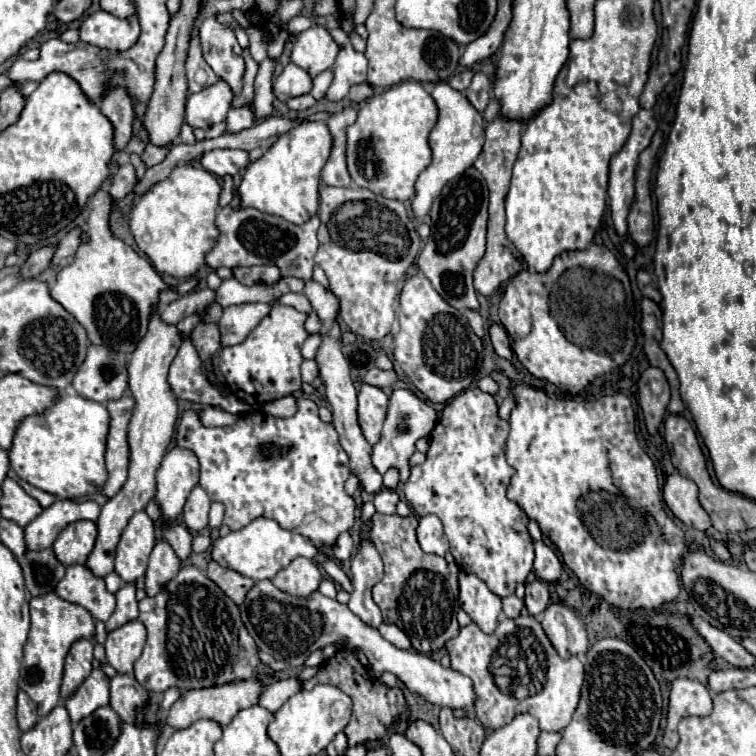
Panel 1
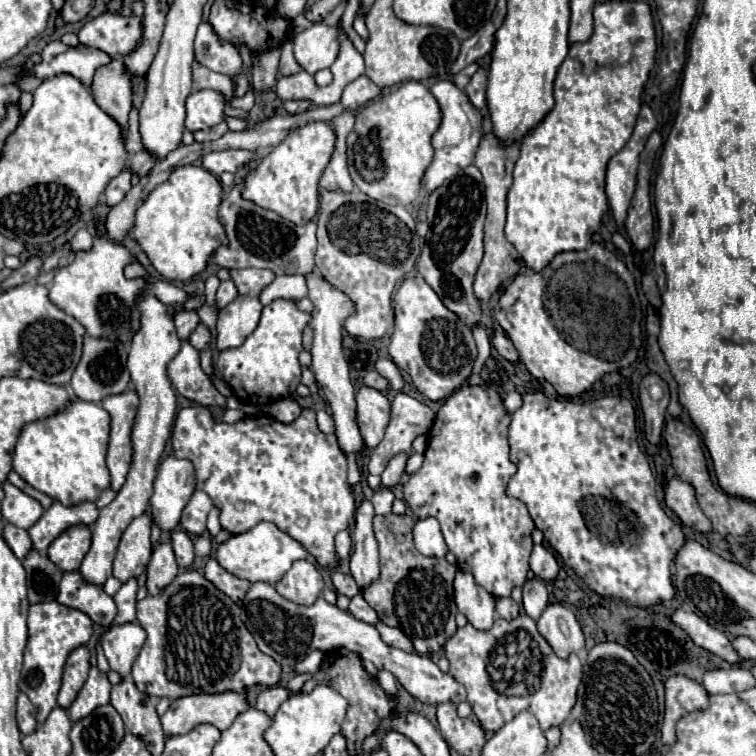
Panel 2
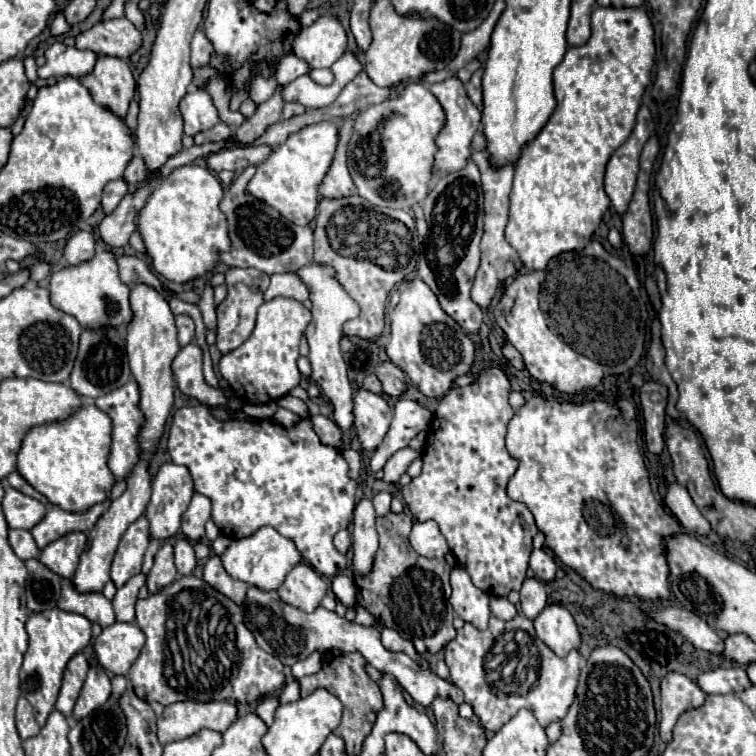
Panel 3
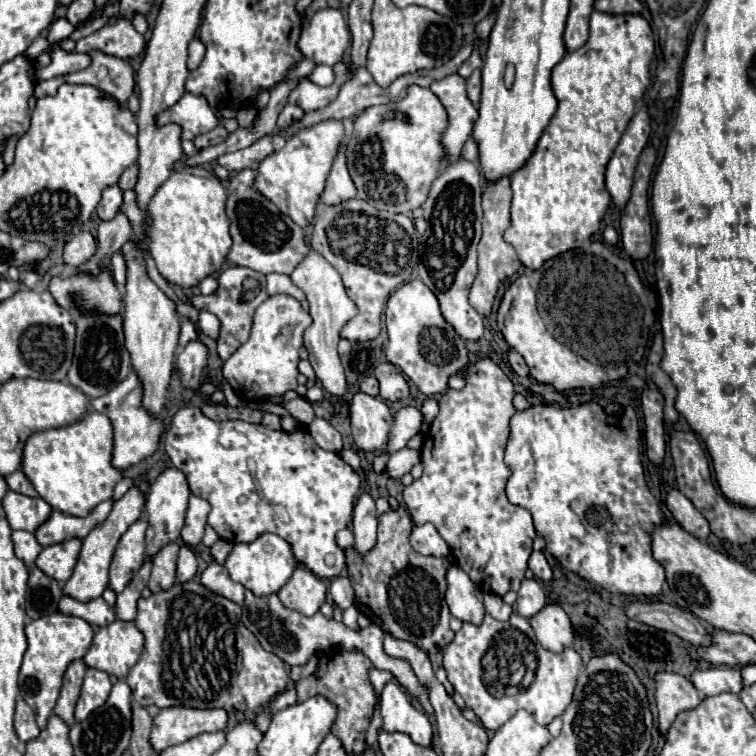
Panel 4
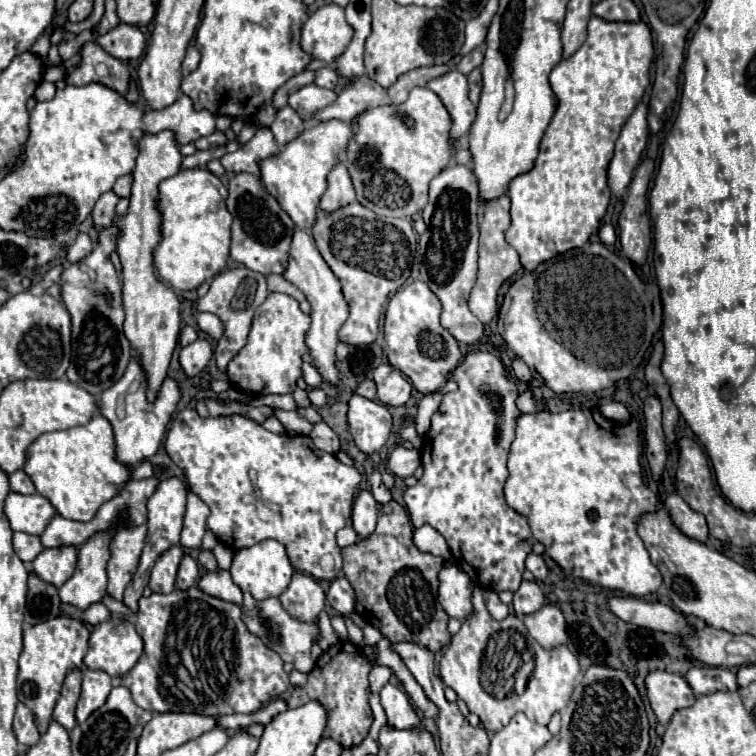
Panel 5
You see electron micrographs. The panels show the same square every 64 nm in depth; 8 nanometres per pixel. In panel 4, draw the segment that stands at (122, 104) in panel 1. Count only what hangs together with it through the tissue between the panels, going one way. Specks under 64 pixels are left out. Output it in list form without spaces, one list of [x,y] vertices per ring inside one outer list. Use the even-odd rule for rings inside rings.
[[[100,50],[88,52],[88,56],[92,60],[88,68],[61,78],[56,77],[40,81],[40,96],[54,96],[58,87],[66,82],[70,84],[90,84],[90,86],[100,88],[108,96],[116,98],[120,104],[126,104],[126,100],[134,92],[134,70],[132,70],[132,66],[122,58],[108,56]]]

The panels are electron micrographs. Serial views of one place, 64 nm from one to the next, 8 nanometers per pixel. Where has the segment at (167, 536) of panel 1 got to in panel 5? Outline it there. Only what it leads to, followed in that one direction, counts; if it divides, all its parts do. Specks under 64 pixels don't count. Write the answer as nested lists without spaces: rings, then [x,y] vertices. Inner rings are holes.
[[[186,554],[182,564],[180,564],[180,570],[178,570],[178,578],[176,578],[176,588],[184,590],[184,588],[190,588],[194,586],[198,580],[198,564]]]

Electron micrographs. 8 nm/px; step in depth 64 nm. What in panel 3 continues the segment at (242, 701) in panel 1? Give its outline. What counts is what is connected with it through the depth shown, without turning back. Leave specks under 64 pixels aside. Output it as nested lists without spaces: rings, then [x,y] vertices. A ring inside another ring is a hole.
[[[174,702],[158,718],[160,744],[184,740],[204,728],[224,732],[236,720],[236,702]]]

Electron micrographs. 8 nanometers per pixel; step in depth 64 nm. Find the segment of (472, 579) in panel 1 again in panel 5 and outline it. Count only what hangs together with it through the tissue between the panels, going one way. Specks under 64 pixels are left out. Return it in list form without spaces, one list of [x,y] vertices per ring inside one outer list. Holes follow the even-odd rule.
[[[448,564],[440,570],[440,588],[438,588],[438,602],[444,612],[452,618],[464,620],[472,614],[472,580],[454,564]]]

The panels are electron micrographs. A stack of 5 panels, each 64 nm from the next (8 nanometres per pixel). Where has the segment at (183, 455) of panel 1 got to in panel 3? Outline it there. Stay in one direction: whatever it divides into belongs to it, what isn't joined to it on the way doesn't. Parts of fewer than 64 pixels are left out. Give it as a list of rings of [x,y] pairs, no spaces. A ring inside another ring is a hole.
[[[164,464],[152,480],[152,496],[146,506],[146,518],[150,522],[150,538],[172,538],[178,534],[182,514],[186,512],[194,484],[186,466]]]

